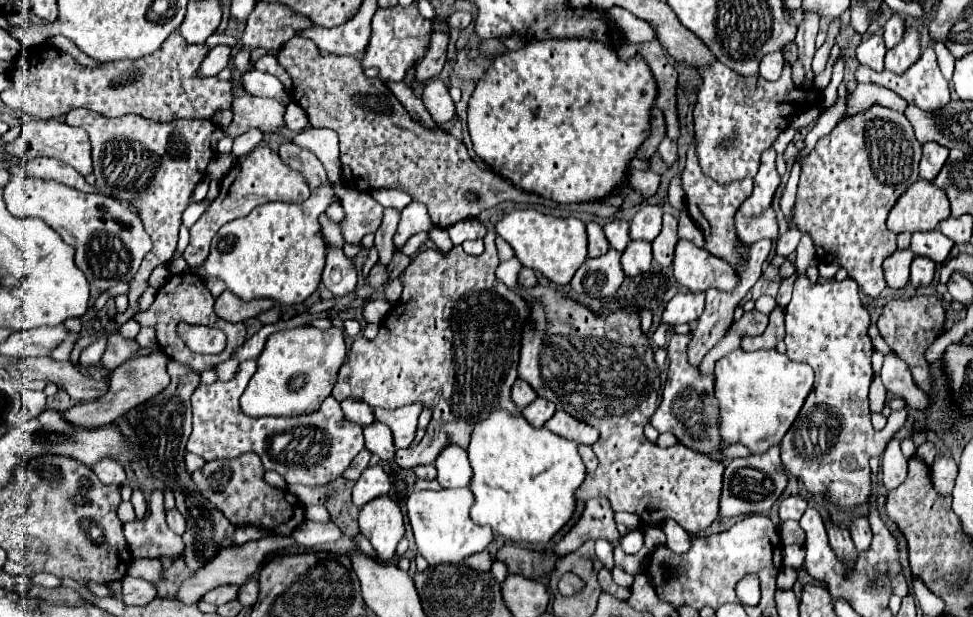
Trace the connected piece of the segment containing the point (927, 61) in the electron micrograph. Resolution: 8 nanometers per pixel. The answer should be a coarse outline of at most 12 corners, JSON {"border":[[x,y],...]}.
{"border":[[935,51],[903,75],[877,73],[867,65],[855,71],[857,83],[885,85],[921,109],[949,103],[949,83]]}

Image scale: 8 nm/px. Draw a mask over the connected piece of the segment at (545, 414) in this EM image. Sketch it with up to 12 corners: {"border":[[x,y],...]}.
{"border":[[537,397],[523,409],[533,427],[543,427],[555,411],[555,405]]}

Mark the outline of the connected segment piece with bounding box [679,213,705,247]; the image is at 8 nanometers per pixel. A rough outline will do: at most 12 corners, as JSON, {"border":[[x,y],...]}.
{"border":[[679,215],[679,237],[701,247],[701,229],[689,217]]}

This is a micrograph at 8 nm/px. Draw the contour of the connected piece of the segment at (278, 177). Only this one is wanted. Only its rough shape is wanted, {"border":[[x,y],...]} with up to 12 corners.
{"border":[[255,147],[225,179],[183,251],[201,267],[213,235],[269,201],[303,203],[305,177]]}

